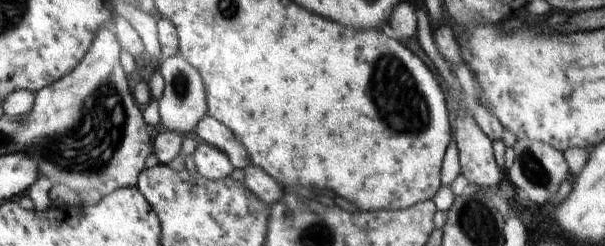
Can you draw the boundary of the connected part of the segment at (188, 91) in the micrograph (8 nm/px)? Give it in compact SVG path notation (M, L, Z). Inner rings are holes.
M180 54L165 59L160 65L159 72L164 78L163 94L157 101L161 124L167 128L167 131L181 136L193 132L197 124L208 115L205 86L199 72L191 64L187 64Z

